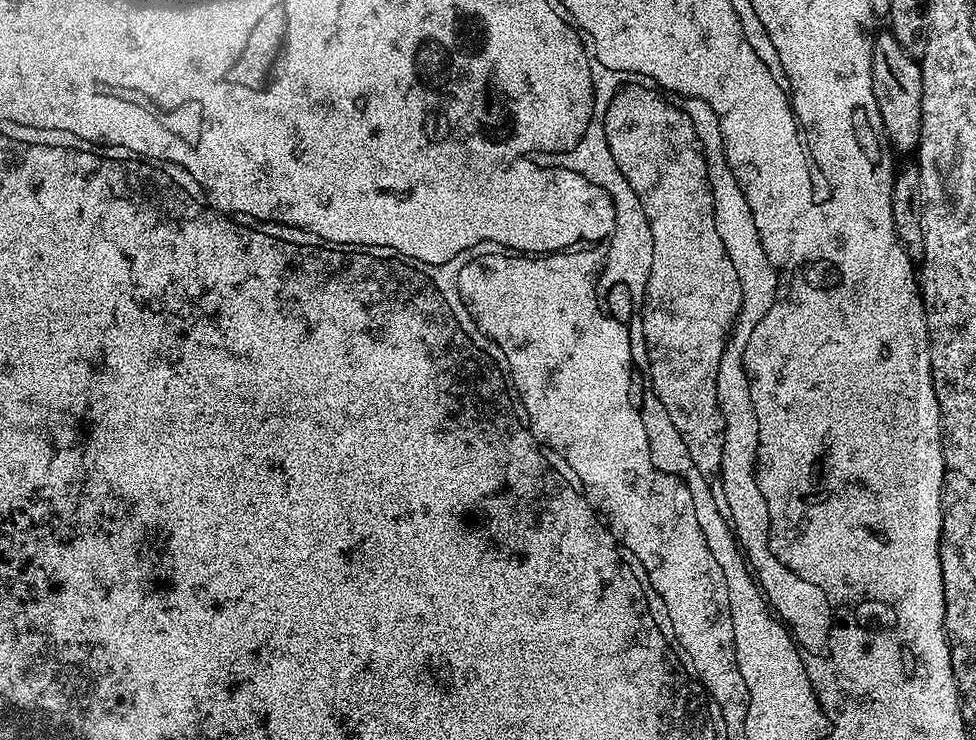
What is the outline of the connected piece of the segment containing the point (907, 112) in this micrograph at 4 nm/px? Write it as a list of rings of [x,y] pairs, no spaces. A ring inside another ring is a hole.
[[[888,30],[872,41],[872,85],[874,86],[874,102],[878,102],[878,114],[882,118],[884,137],[889,142],[893,153],[915,153],[920,146],[920,131],[922,130],[922,70],[921,61],[910,55],[899,44],[898,39]]]

